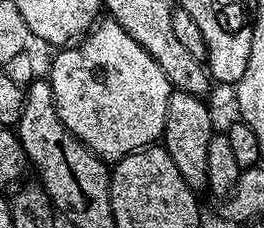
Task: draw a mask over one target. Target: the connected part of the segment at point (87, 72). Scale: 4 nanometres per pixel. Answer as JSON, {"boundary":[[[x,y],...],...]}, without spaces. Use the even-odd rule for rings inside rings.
{"boundary":[[[110,18],[100,19],[78,42],[72,43],[70,46],[60,47],[56,52],[59,53],[52,58],[51,73],[49,73],[53,98],[55,99],[55,109],[63,125],[65,125],[88,150],[93,154],[97,154],[104,162],[117,162],[129,154],[141,151],[142,148],[154,145],[156,141],[162,137],[163,127],[165,126],[165,114],[167,113],[169,98],[173,91],[171,83],[169,82],[169,78],[165,78],[164,72],[161,71],[161,66],[157,66],[157,62],[153,62],[153,58],[149,58],[149,54],[145,54],[144,48],[138,45],[137,42],[133,42],[133,38],[129,38],[129,34],[125,34],[125,30],[121,30],[121,26],[117,21]]]}

